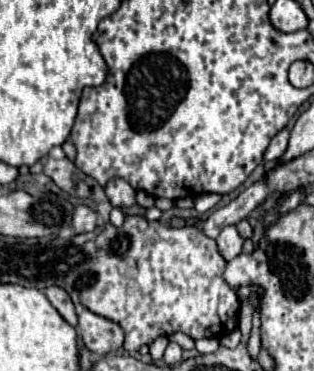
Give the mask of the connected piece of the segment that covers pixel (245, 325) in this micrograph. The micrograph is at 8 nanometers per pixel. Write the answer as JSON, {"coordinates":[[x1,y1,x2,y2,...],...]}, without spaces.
{"coordinates":[[246,297,244,305,242,305,242,319,240,319,240,325,238,325,240,331,242,331,242,341,248,339,250,329,252,329,252,311,250,311,250,307,252,307,252,297]]}

